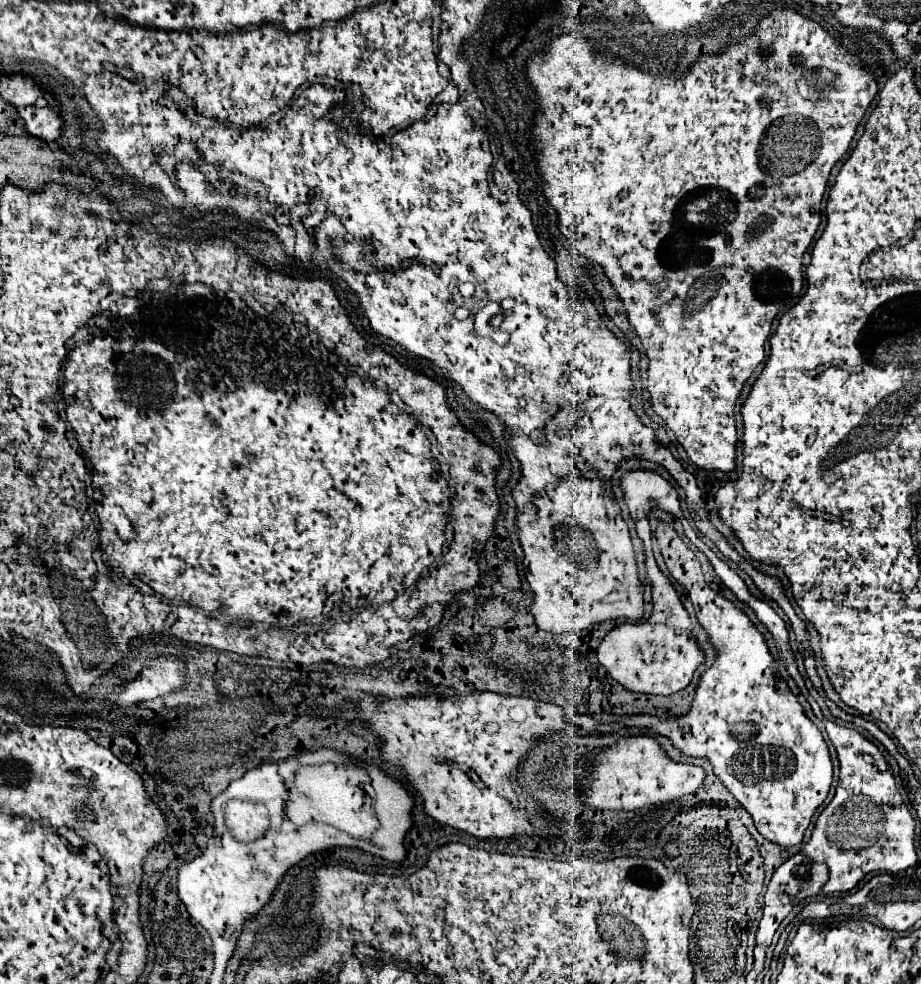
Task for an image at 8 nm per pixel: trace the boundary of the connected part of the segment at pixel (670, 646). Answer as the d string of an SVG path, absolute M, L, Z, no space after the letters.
M654 559L646 561L646 569L648 579L652 581L652 617L646 623L624 623L620 627L614 627L598 647L598 661L628 691L678 693L690 685L694 671L704 663L706 655L692 635L688 611L684 609L668 577L658 569Z

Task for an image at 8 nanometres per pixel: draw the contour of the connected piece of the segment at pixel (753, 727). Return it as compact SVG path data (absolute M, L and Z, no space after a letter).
M660 525L656 537L670 575L688 591L688 597L696 605L700 625L718 649L718 657L702 675L690 713L680 719L638 715L620 719L620 723L626 723L626 727L652 729L652 733L668 737L682 755L708 759L714 775L750 813L764 839L782 847L800 845L814 811L824 803L832 785L828 745L818 727L804 715L796 697L778 695L772 673L774 659L762 633L758 633L734 603L706 585L696 555L672 527Z

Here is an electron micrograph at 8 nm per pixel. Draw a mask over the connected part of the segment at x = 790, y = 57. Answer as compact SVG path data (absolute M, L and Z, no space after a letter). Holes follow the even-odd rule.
M774 9L762 17L754 35L744 37L738 43L730 43L722 53L700 55L678 79L674 75L665 77L644 73L612 53L600 55L600 47L594 47L592 41L582 37L582 31L578 29L552 39L546 53L534 53L534 57L526 63L526 79L534 85L534 93L538 93L538 121L534 125L532 149L536 153L538 175L544 181L542 193L558 213L558 229L572 241L580 255L604 267L606 277L622 299L628 321L650 359L646 389L650 393L654 413L674 431L678 443L684 447L694 465L708 473L735 471L738 443L734 421L736 399L752 371L764 359L764 343L770 335L774 317L802 291L802 257L820 225L820 205L830 171L850 149L856 127L878 93L876 77L854 53L840 47L816 21L790 9ZM624 189L628 191L625 193L628 197L620 197L620 191Z

